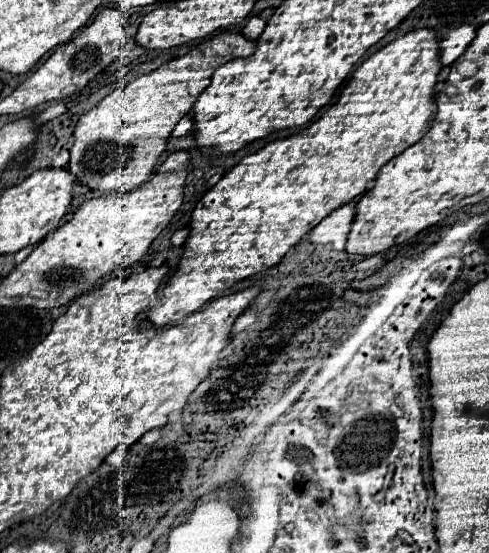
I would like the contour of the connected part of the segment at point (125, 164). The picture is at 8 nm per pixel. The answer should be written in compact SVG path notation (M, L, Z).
M219 33L205 39L197 49L161 65L149 75L137 77L127 87L107 95L89 113L81 115L69 151L69 171L77 177L79 185L105 193L123 193L151 179L173 127L191 111L199 93L211 83L215 69L231 59L251 55L255 43L241 33Z

